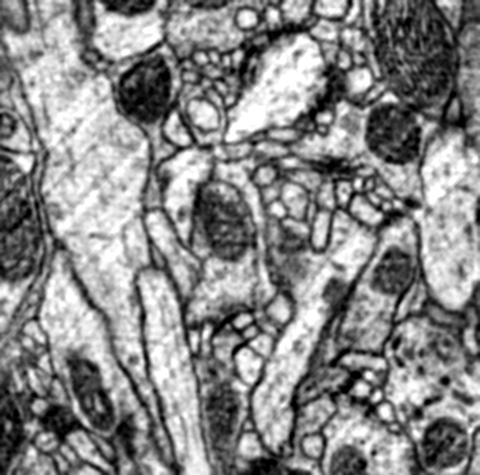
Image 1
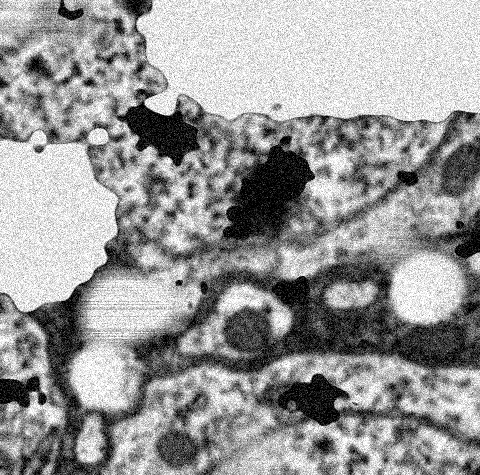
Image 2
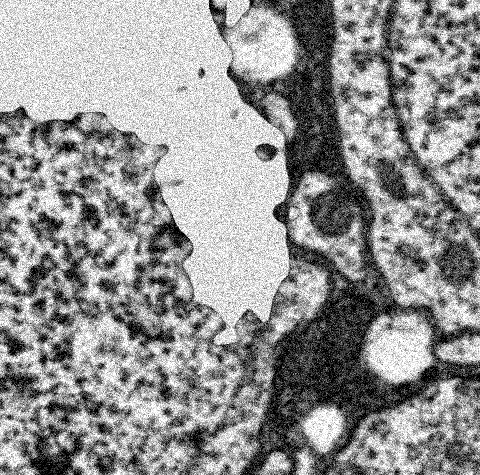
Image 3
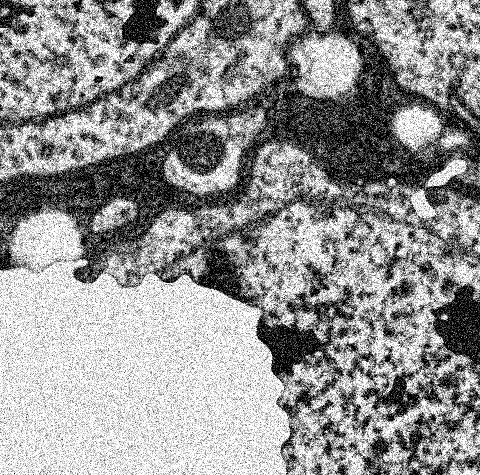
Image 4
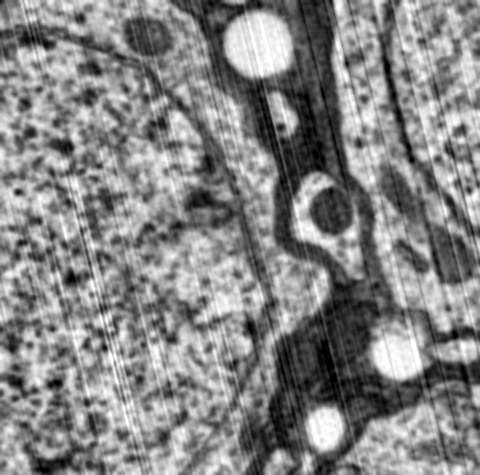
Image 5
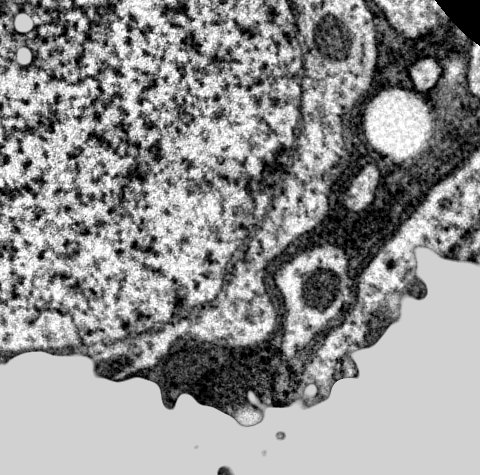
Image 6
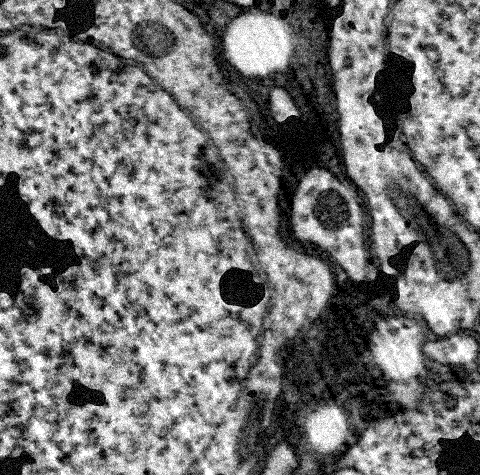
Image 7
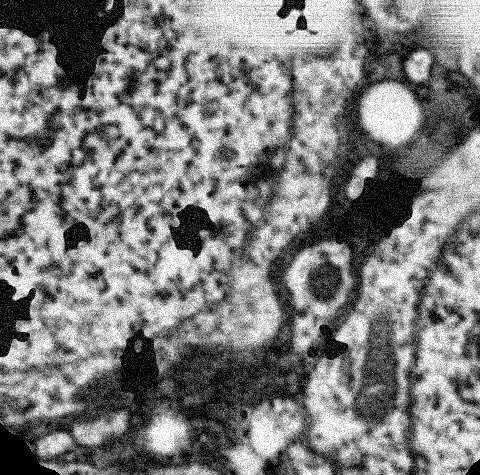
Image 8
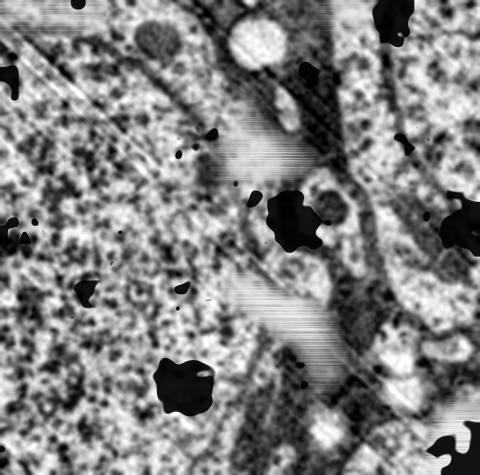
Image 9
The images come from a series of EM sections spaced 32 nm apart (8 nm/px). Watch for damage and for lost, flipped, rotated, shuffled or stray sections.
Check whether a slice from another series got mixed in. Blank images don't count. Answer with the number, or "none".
1

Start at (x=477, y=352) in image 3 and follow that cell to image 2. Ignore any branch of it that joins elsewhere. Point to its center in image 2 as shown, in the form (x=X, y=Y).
(x=90, y=447)

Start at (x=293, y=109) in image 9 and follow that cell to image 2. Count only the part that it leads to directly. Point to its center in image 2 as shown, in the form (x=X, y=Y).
(x=341, y=296)

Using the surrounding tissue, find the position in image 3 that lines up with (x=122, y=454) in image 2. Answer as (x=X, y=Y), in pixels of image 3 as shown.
(x=473, y=317)

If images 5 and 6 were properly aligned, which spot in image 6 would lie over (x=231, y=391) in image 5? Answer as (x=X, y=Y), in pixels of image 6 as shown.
(x=118, y=331)

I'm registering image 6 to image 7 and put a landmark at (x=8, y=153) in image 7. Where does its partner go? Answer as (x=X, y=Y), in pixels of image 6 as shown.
(x=151, y=7)

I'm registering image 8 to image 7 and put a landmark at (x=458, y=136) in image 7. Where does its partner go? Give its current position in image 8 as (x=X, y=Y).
(x=466, y=320)

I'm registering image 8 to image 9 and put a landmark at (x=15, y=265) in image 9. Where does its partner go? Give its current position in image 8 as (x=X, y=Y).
(x=61, y=98)

